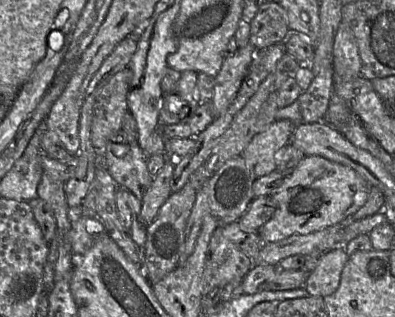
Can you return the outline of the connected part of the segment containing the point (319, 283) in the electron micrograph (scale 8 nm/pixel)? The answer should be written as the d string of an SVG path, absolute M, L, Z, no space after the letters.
M344 248L329 250L321 255L316 268L308 274L304 289L310 296L326 297L338 289L341 274L348 260Z

